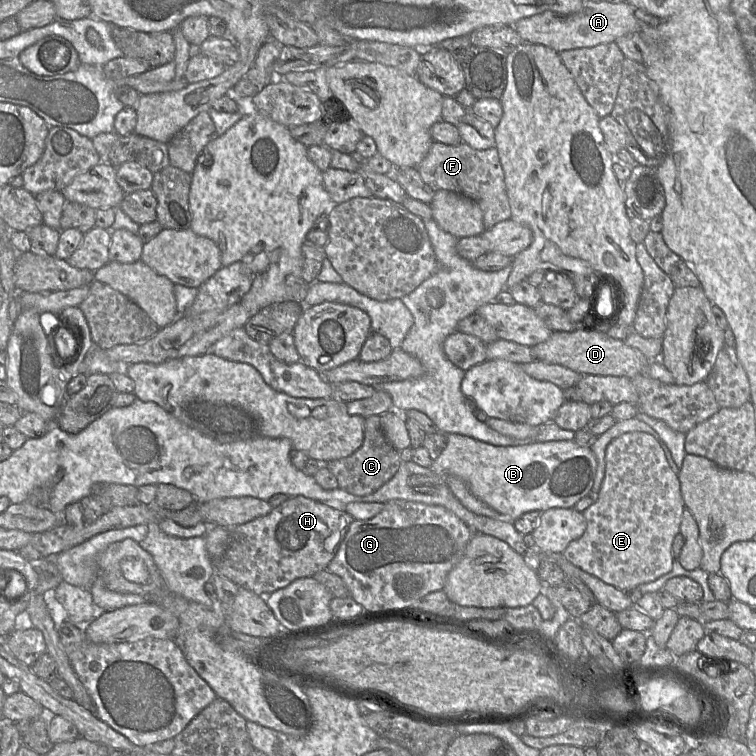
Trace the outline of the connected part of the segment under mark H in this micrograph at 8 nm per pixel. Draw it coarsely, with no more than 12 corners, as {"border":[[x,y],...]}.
{"border":[[290,497],[230,529],[215,573],[265,597],[327,568],[354,521]]}

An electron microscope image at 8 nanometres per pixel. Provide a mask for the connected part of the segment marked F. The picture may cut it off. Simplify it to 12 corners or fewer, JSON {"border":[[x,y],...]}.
{"border":[[433,142],[416,168],[475,201],[485,230],[511,218],[496,146]]}

